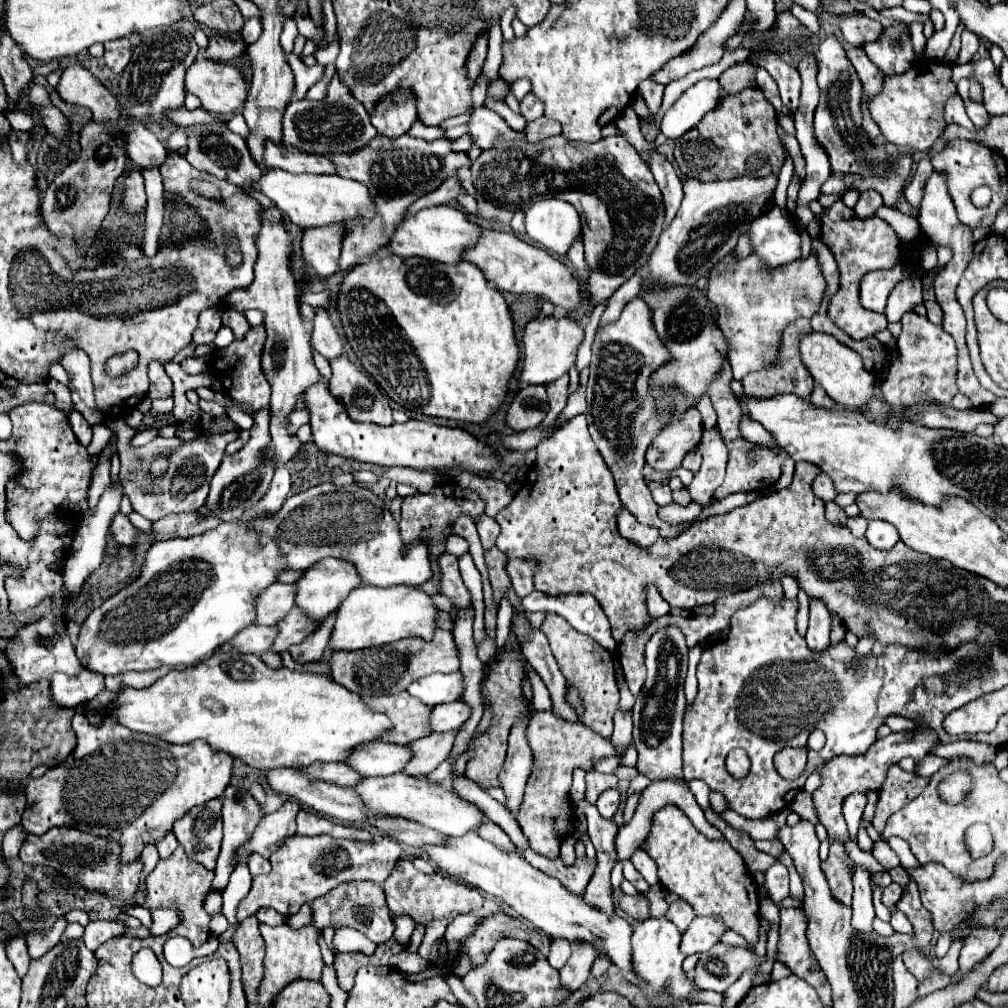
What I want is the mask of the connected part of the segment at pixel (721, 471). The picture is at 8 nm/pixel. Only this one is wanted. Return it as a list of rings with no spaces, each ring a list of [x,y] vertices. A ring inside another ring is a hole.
[[[709,429],[703,433],[703,439],[697,447],[703,453],[703,463],[691,485],[687,487],[691,493],[691,499],[695,503],[707,505],[713,501],[715,489],[725,479],[725,465],[727,465],[727,447],[723,443],[723,437],[717,429]]]

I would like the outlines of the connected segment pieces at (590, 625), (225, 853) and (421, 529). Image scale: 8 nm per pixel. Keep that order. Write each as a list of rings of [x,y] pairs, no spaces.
[[[507,589],[503,597],[507,597],[513,607],[523,607],[528,612],[553,611],[565,617],[577,631],[591,635],[607,651],[613,653],[617,649],[617,643],[611,637],[609,621],[601,605],[597,605],[597,601],[591,595],[555,595],[553,597],[553,595],[533,591],[531,595],[519,599],[513,589]]]
[[[229,785],[223,795],[223,838],[221,855],[217,859],[215,867],[215,879],[211,885],[211,891],[223,891],[229,875],[233,871],[233,855],[239,845],[249,841],[253,835],[253,829],[257,827],[259,819],[263,817],[263,809],[259,803],[251,797],[249,791],[237,789]]]
[[[447,485],[447,487],[437,487],[431,493],[415,493],[411,497],[403,499],[403,513],[401,513],[401,535],[405,541],[415,541],[417,537],[428,537],[429,540],[429,556],[433,566],[433,577],[426,581],[423,585],[419,585],[419,589],[424,590],[428,595],[439,594],[441,571],[437,565],[437,561],[445,552],[445,541],[447,537],[453,535],[451,531],[451,523],[459,517],[459,515],[471,515],[473,521],[477,523],[481,513],[485,509],[485,503],[481,501],[481,497],[469,489],[457,487],[457,485]]]

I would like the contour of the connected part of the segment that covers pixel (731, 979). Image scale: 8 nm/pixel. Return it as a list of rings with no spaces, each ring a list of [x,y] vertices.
[[[717,943],[707,953],[701,953],[695,967],[695,981],[701,989],[725,993],[747,969],[755,969],[761,963],[765,963],[765,957],[753,957],[751,949]]]

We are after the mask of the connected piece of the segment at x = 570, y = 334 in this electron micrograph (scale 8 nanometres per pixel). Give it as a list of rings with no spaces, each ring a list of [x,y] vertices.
[[[551,315],[551,317],[539,317],[539,319],[529,321],[527,329],[525,329],[525,335],[523,335],[525,365],[521,369],[519,379],[523,383],[533,383],[533,385],[547,385],[549,381],[559,379],[575,363],[577,349],[579,349],[583,337],[585,337],[583,327],[577,321],[569,319],[569,317],[555,319]]]

